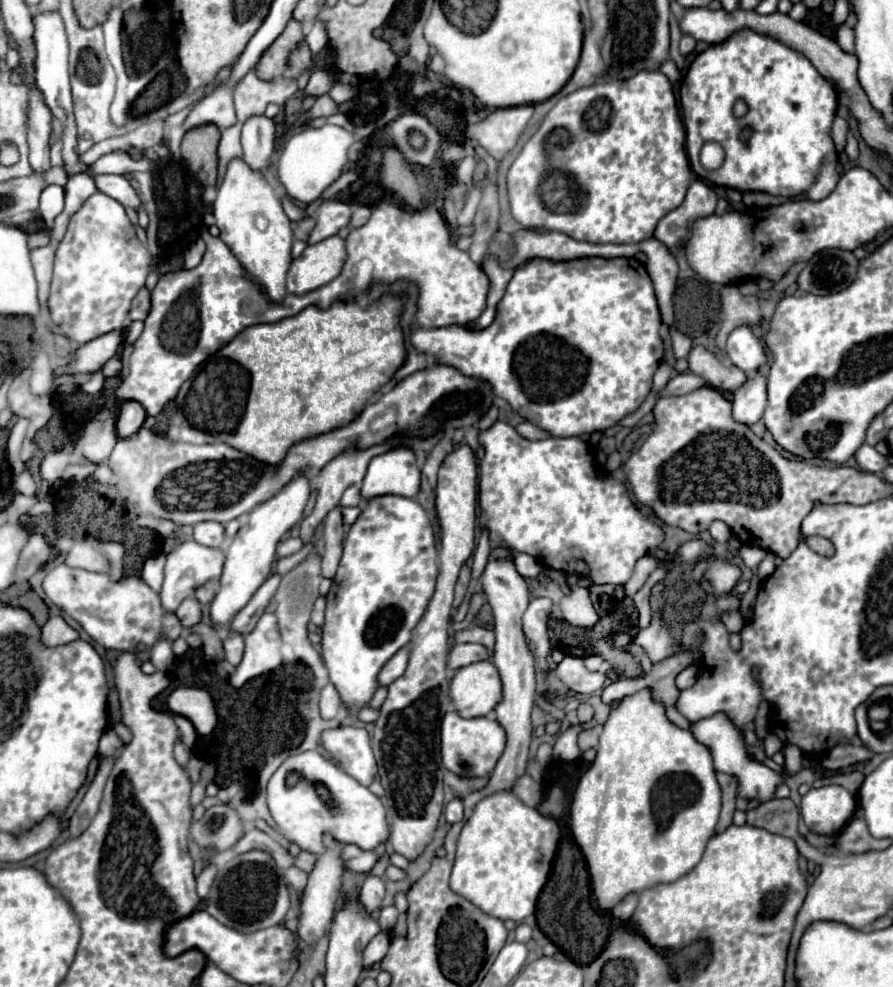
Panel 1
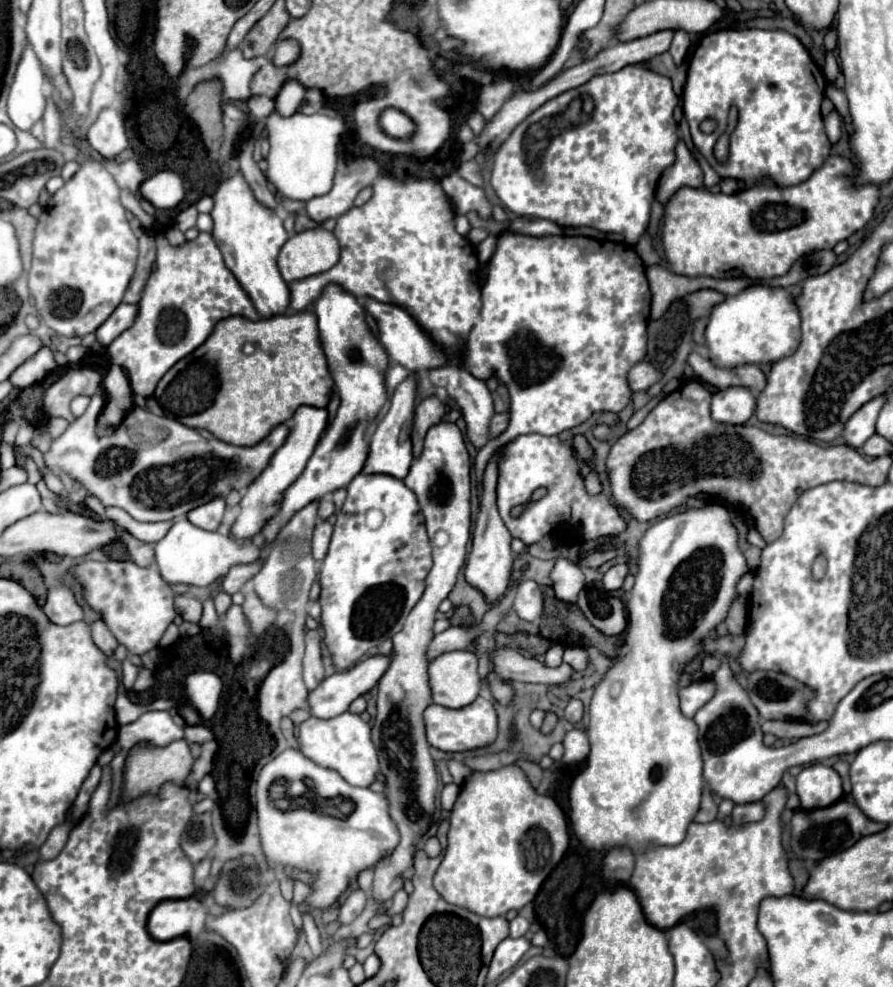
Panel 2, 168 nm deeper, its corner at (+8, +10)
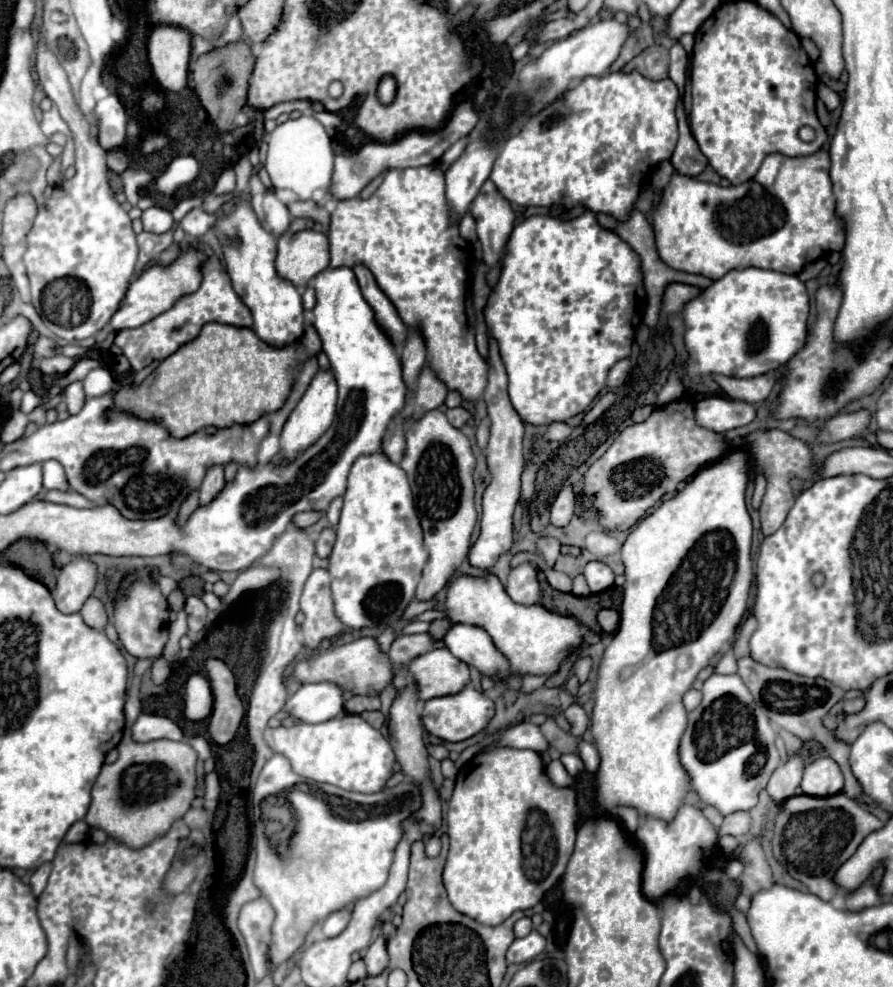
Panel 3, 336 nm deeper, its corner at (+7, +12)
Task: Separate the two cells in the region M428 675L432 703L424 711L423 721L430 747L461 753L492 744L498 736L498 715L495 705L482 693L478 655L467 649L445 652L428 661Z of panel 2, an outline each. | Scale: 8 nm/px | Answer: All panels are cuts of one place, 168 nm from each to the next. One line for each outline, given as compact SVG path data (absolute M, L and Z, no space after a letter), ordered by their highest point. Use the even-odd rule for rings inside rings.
M467 649L437 656L428 661L432 703L463 708L483 692L478 673L478 655Z
M483 693L463 708L453 709L431 703L424 711L423 721L430 747L435 747L445 753L482 749L492 744L498 736L498 715L495 705Z

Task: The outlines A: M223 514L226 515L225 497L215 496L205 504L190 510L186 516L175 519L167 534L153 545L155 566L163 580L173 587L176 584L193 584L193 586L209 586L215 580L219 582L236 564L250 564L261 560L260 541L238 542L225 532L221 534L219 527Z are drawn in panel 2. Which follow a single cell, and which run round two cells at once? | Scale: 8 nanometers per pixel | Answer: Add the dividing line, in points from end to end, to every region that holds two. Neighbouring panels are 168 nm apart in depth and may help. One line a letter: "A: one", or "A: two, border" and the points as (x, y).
A: two, border (187, 515), (188, 519), (202, 529), (220, 530)

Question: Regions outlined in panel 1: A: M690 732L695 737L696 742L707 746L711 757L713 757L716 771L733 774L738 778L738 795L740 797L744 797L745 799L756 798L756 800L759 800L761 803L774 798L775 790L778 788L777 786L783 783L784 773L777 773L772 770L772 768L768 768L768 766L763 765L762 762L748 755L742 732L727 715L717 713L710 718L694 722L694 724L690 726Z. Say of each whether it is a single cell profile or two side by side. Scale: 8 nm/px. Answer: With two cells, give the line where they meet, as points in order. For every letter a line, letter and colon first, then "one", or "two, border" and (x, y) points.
A: one

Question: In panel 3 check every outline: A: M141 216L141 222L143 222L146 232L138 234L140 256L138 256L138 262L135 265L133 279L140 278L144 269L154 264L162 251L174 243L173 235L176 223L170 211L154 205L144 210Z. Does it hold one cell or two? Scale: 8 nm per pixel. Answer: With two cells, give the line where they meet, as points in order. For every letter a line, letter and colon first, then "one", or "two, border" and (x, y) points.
A: two, border (173, 229), (171, 228), (161, 233), (146, 232)

